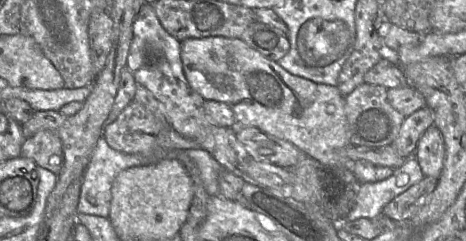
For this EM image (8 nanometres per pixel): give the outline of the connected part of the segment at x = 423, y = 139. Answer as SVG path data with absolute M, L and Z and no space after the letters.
M435 125L429 127L420 137L414 154L425 177L440 177L444 167L445 144Z

